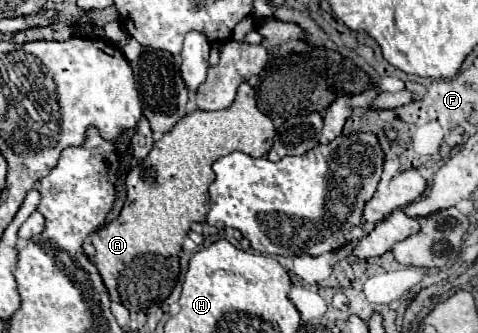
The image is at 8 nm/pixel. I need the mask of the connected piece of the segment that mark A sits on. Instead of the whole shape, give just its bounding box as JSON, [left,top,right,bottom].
[91,84,275,314]

